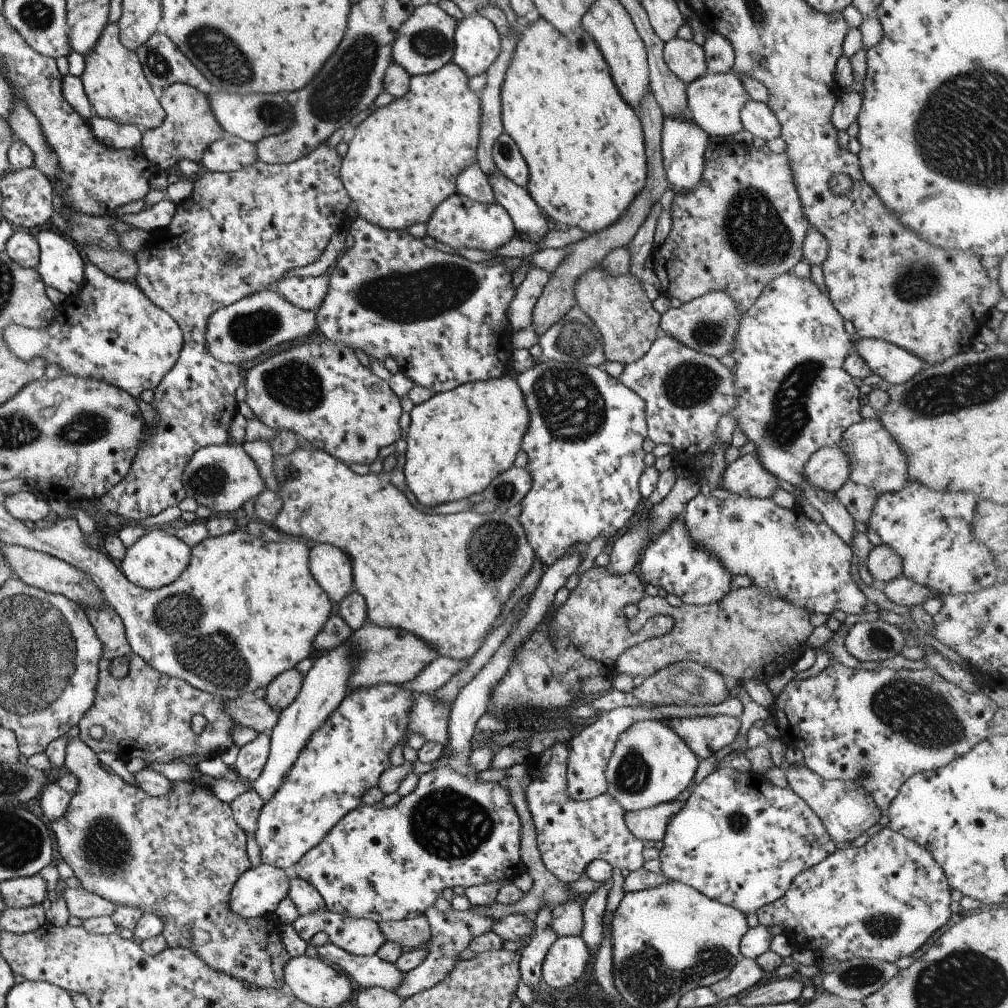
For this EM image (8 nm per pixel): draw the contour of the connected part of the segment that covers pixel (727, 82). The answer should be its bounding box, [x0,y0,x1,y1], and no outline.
[686,70,750,137]

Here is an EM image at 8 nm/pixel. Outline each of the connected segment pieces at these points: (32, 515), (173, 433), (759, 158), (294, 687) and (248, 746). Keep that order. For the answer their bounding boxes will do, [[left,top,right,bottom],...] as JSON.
[[2,491,55,522],[91,143,352,520],[653,143,809,313],[262,668,302,711],[231,733,269,784]]

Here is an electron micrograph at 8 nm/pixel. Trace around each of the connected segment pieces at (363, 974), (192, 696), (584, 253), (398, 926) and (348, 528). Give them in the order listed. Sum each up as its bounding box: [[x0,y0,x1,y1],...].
[[315,943,404,991],[76,604,234,763],[530,89,668,337],[377,914,430,950],[271,446,534,660]]

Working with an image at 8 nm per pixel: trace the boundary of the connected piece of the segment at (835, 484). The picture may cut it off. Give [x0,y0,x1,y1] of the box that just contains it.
[802,445,849,493]

